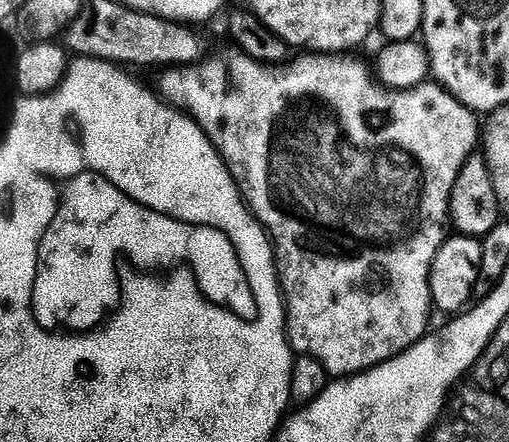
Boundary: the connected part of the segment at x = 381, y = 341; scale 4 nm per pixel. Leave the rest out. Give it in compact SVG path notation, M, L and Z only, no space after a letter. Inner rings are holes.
M305 53L302 59L294 58L288 65L279 67L266 67L254 61L254 59L242 58L241 63L233 63L228 67L225 63L208 63L201 66L175 66L166 70L165 75L161 79L161 87L159 91L168 102L172 103L178 110L186 112L189 116L200 125L207 133L207 137L215 145L215 149L224 157L225 163L229 166L229 171L237 180L237 187L241 190L241 196L245 202L249 204L249 209L262 227L269 233L270 240L273 244L273 254L277 264L277 278L281 285L281 293L285 300L287 308L287 338L289 346L293 348L297 355L310 355L315 357L315 361L319 361L319 365L323 365L323 369L327 369L327 373L331 377L352 377L360 375L363 371L370 371L373 367L378 367L380 363L385 363L388 359L394 359L396 355L401 355L408 347L414 347L420 339L426 338L429 327L429 311L431 312L431 304L433 298L429 292L429 274L431 273L431 265L435 261L435 253L439 253L439 249L445 243L447 238L447 224L450 222L449 217L449 198L451 197L451 189L455 185L455 177L459 177L459 169L463 169L463 165L469 160L469 156L474 154L476 145L479 143L479 123L477 127L478 116L471 109L467 109L460 101L453 96L450 91L446 91L444 87L433 81L426 81L420 87L412 87L409 91L385 91L383 92L373 82L371 71L364 67L359 60L349 60L341 53Z

